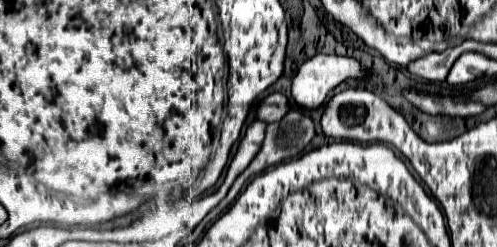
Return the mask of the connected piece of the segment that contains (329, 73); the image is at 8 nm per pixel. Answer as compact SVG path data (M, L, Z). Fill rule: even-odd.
M314 55L292 79L292 101L300 109L316 109L328 93L348 77L364 77L366 69L352 57Z

